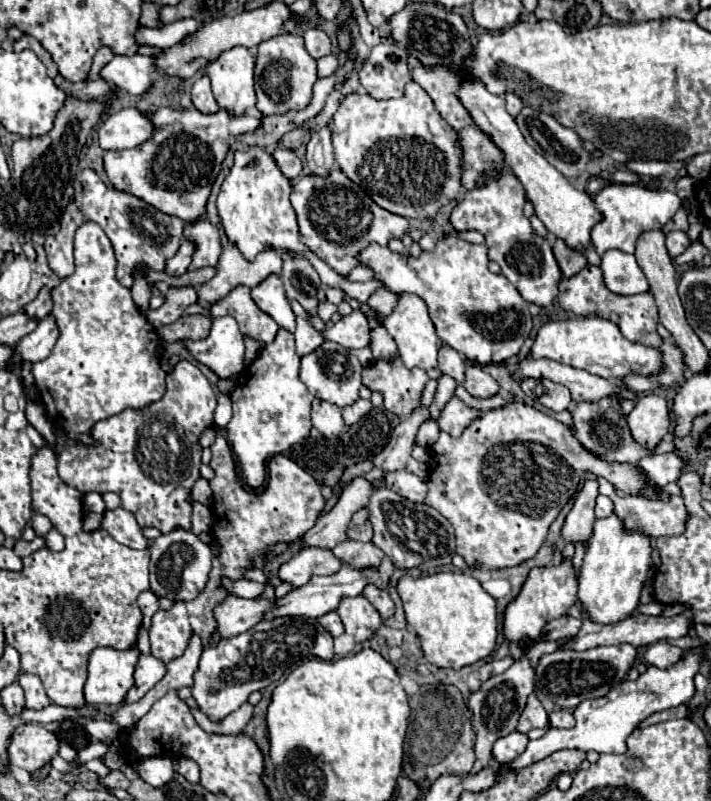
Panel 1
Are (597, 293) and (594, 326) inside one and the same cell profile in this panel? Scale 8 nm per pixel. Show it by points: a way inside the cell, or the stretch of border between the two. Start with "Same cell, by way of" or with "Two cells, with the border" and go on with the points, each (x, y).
Two cells, with the border (571, 316), (597, 315), (601, 318), (606, 318), (619, 325), (621, 334), (627, 340), (640, 342), (645, 344), (645, 346), (660, 347)

